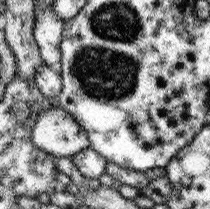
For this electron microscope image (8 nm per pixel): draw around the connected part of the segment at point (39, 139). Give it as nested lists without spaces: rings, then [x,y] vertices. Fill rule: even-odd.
[[[60,107],[46,108],[36,115],[30,133],[32,144],[52,157],[70,157],[89,146],[86,133]]]

